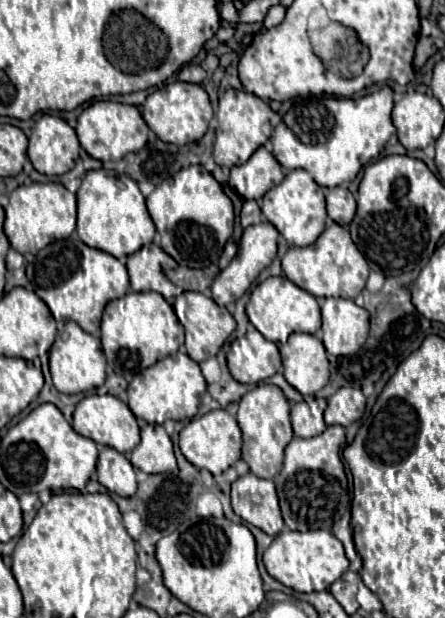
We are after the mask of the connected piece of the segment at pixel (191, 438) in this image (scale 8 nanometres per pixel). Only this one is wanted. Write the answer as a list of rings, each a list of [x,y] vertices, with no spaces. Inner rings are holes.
[[[216,409],[202,417],[194,417],[180,431],[180,451],[184,453],[184,457],[194,467],[208,469],[212,475],[220,475],[228,467],[232,467],[240,459],[240,447],[242,447],[242,433],[240,433],[238,421],[224,409]]]

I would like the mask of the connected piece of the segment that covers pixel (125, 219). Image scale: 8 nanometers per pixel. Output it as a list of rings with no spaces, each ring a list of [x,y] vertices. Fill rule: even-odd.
[[[104,169],[88,171],[82,177],[78,197],[76,232],[78,237],[94,249],[106,251],[116,259],[124,259],[144,245],[150,245],[156,233],[154,221],[146,209],[146,199],[134,179],[128,175],[108,175]]]

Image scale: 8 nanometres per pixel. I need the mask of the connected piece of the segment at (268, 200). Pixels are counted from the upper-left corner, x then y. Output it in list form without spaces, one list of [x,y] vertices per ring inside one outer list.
[[[304,169],[290,171],[280,185],[270,189],[262,199],[262,213],[264,217],[284,235],[290,245],[312,245],[320,233],[324,231],[326,223],[326,203],[322,187],[306,173]]]

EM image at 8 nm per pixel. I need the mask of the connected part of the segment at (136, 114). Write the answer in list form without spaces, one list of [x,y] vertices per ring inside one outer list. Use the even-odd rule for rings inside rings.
[[[96,101],[90,107],[86,107],[76,125],[76,135],[80,139],[82,149],[86,149],[88,155],[92,155],[98,161],[118,161],[126,153],[140,151],[146,145],[148,139],[148,125],[144,123],[138,107],[134,105],[122,105],[114,101]]]

